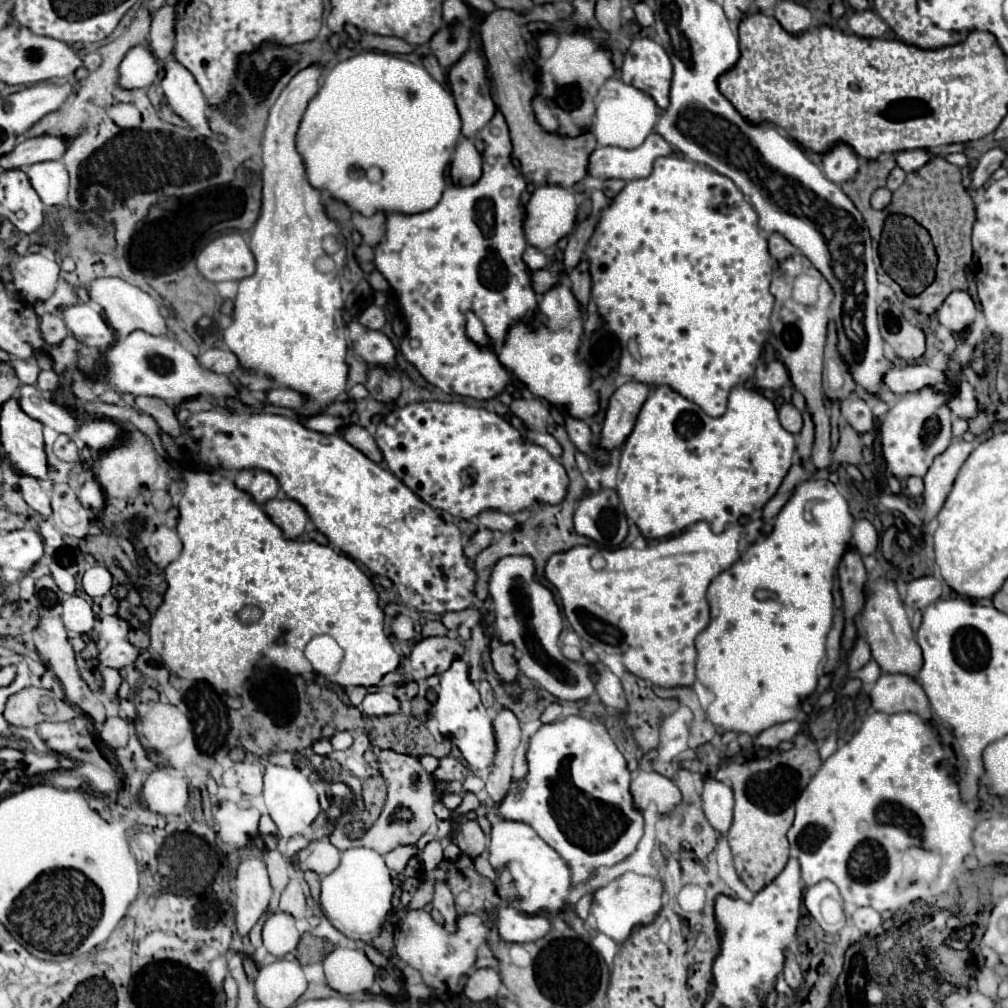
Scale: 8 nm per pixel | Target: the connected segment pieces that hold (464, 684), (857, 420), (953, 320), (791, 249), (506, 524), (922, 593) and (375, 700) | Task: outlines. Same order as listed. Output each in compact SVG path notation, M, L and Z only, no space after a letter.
M455 660L447 672L441 674L441 690L435 704L435 718L439 722L439 734L451 740L459 748L463 760L475 768L491 768L495 758L495 732L491 730L491 714L479 700L477 688L469 682L467 664Z
M845 398L841 400L841 416L859 432L871 432L875 426L875 416L871 412L871 406L865 400L859 398Z
M967 290L951 292L941 304L941 308L937 310L939 322L945 324L949 332L963 332L965 328L969 328L975 320L975 314L977 308Z
M769 234L769 254L777 260L777 262L781 262L781 260L785 260L787 256L793 256L793 254L797 254L797 248L795 246L791 246L791 242L787 242L787 238L783 238L781 234Z
M487 510L487 512L479 514L477 524L485 526L489 530L499 530L499 532L511 532L511 530L515 530L515 526L519 526L519 522L513 516L495 512L495 510Z
M925 576L907 584L905 604L909 604L913 610L925 610L931 602L939 600L941 594L943 594L943 582L939 578Z
M377 690L377 692L369 692L363 700L363 704L359 706L363 716L383 716L383 714L397 714L401 708L399 700L387 692L387 690Z

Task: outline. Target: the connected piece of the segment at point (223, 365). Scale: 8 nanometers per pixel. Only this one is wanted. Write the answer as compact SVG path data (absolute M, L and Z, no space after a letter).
M211 348L211 350L203 352L199 356L199 362L201 362L201 366L205 366L207 370L217 372L217 374L233 374L239 368L237 356L229 350L219 350L219 348Z

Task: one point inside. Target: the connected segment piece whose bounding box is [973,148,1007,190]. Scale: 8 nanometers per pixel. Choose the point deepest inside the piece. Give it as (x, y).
(990, 161)

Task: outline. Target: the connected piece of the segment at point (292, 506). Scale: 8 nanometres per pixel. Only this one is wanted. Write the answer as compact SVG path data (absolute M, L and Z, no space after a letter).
M273 498L267 504L263 504L263 510L283 530L287 538L299 538L307 526L307 512L295 500Z

